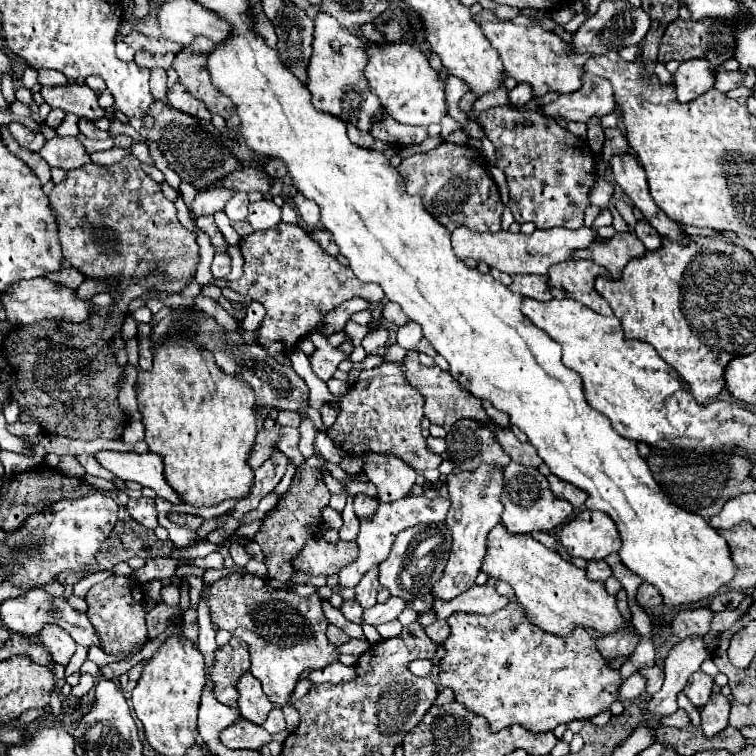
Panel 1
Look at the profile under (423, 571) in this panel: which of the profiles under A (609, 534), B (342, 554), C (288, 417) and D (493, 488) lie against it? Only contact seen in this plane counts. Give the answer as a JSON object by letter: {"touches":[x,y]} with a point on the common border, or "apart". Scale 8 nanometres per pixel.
{"A":"apart","B":"apart","C":"apart","D":{"touches":[447,557]}}

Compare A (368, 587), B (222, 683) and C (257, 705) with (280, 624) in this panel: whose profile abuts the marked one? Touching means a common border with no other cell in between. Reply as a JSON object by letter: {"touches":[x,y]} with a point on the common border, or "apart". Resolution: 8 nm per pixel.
{"A":"apart","B":{"touches":[247,649]},"C":{"touches":[261,687]}}

